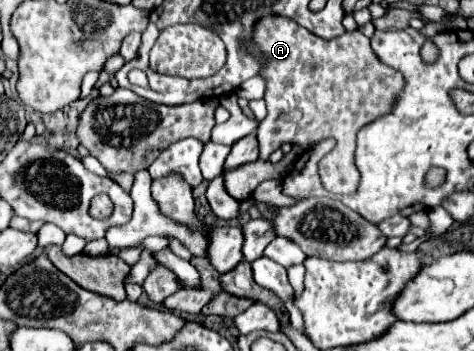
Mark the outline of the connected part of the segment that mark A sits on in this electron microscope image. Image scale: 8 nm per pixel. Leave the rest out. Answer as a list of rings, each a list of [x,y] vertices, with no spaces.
[[[264,16],[260,22],[254,24],[254,30],[248,38],[242,40],[248,52],[254,58],[260,58],[262,68],[260,76],[266,80],[266,92],[264,102],[268,108],[268,116],[258,126],[258,144],[260,144],[260,160],[268,160],[274,150],[280,148],[282,142],[296,142],[294,134],[302,134],[302,148],[310,148],[320,138],[336,138],[336,148],[322,158],[322,166],[318,168],[322,184],[326,190],[334,190],[340,194],[350,194],[358,186],[358,170],[352,162],[354,154],[354,138],[358,128],[362,128],[366,122],[372,122],[372,118],[378,118],[386,114],[396,98],[396,94],[402,90],[404,82],[398,72],[394,72],[390,66],[386,68],[382,62],[378,62],[376,54],[370,48],[370,38],[366,38],[362,32],[354,30],[348,34],[342,34],[336,40],[322,40],[308,32],[304,26],[294,22],[286,16]]]

